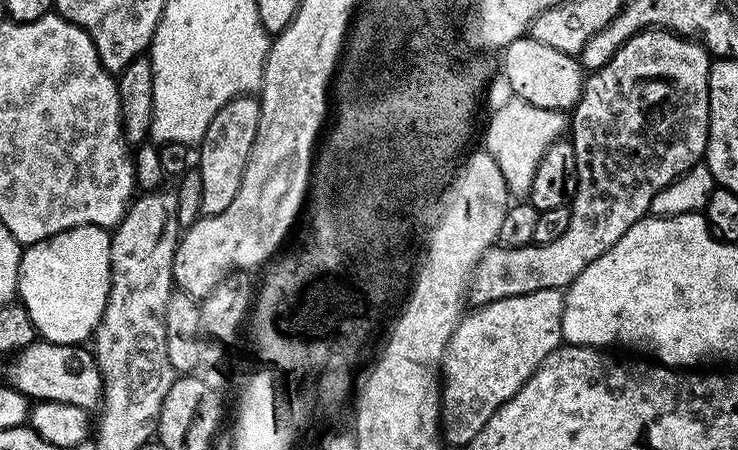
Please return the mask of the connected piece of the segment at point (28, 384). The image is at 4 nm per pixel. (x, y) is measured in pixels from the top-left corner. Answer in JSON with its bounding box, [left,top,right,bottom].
[7,338,104,410]

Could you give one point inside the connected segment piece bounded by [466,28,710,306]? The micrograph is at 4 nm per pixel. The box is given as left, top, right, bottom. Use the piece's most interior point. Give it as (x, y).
(642, 120)

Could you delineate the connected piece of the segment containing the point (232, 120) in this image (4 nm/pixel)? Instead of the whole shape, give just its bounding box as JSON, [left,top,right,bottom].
[199,95,260,216]

